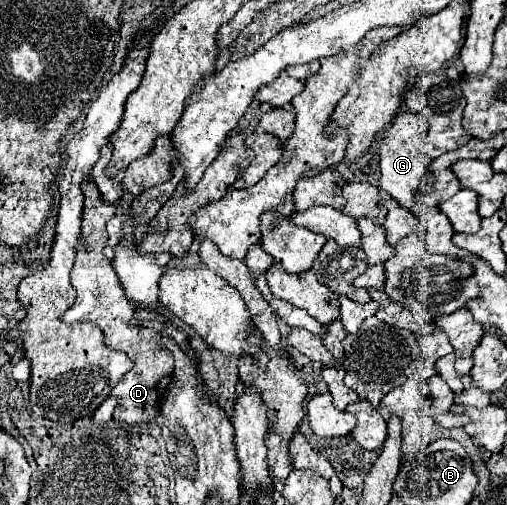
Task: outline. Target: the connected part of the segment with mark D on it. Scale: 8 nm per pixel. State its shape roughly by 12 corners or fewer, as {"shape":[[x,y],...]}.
{"shape":[[86,180],[68,322],[92,322],[134,368],[110,396],[114,420],[160,416],[174,356],[142,330],[104,256],[104,204]]}

